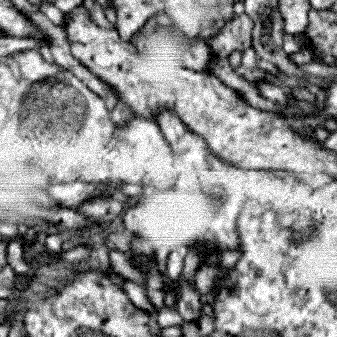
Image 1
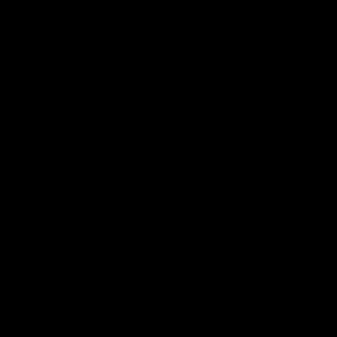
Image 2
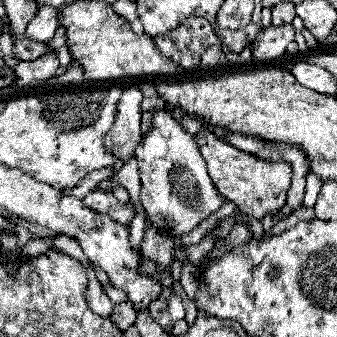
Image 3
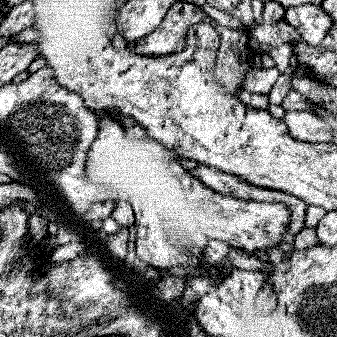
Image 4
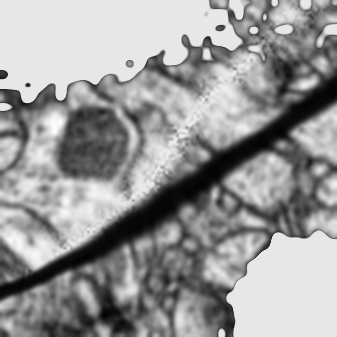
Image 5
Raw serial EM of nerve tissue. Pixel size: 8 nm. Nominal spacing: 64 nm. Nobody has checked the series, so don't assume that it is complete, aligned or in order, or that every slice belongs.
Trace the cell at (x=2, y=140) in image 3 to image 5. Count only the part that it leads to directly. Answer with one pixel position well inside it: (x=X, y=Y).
(x=74, y=155)

